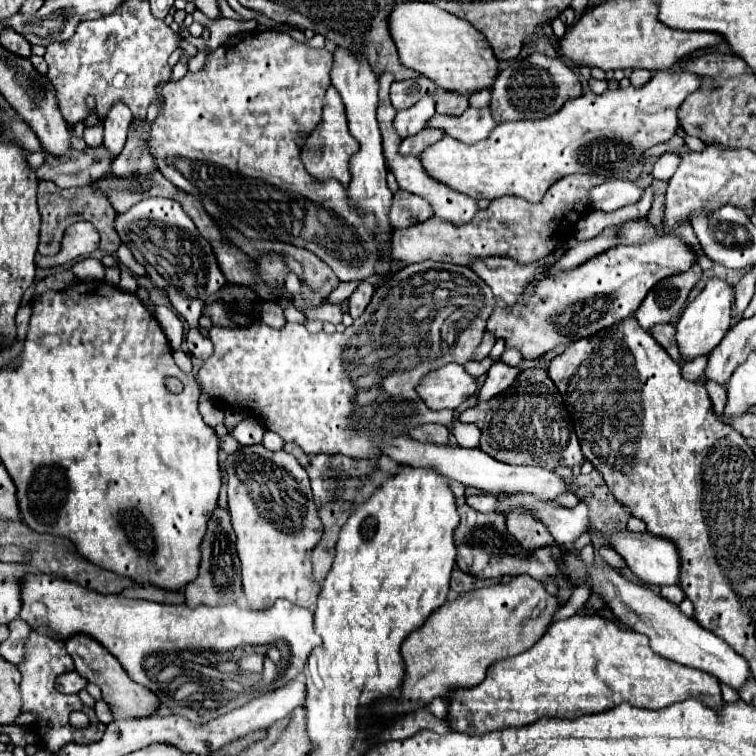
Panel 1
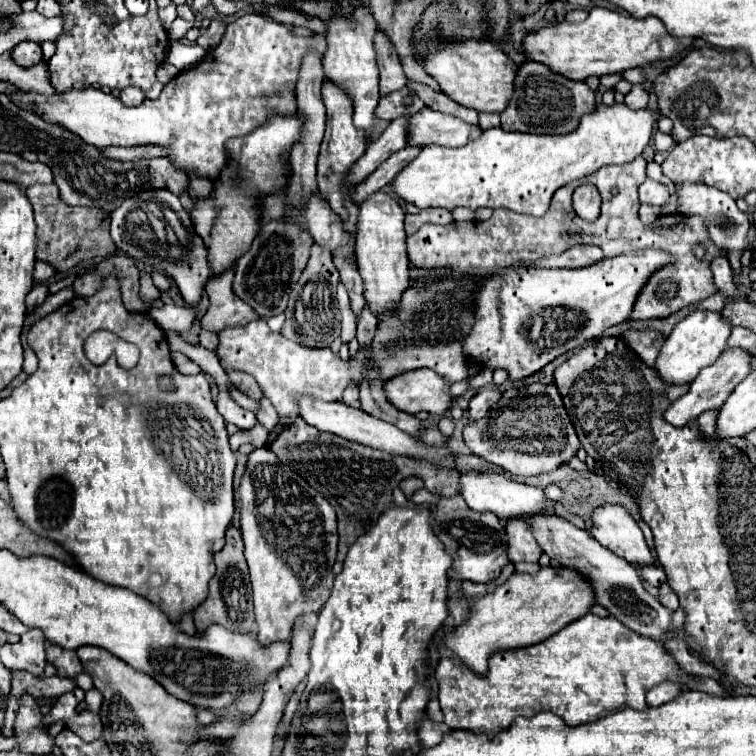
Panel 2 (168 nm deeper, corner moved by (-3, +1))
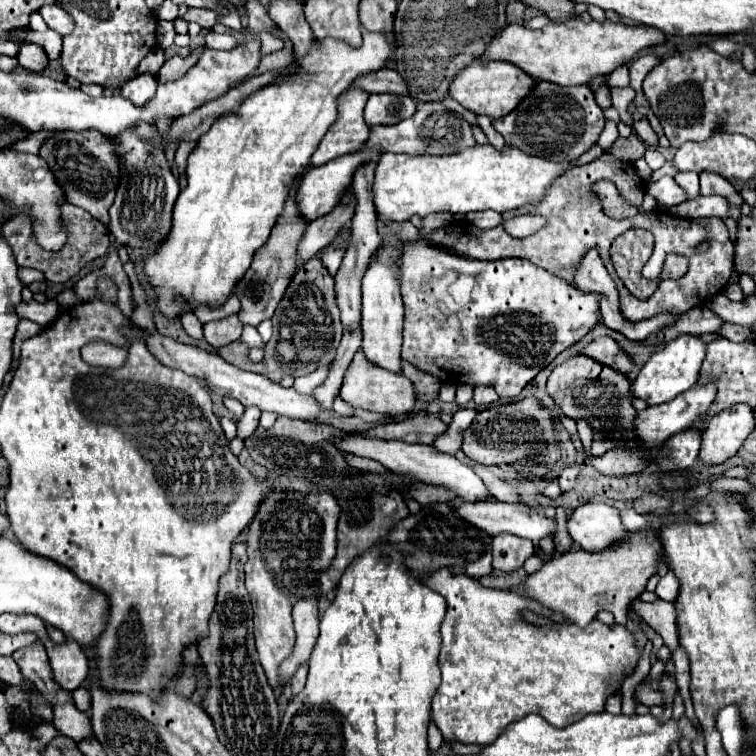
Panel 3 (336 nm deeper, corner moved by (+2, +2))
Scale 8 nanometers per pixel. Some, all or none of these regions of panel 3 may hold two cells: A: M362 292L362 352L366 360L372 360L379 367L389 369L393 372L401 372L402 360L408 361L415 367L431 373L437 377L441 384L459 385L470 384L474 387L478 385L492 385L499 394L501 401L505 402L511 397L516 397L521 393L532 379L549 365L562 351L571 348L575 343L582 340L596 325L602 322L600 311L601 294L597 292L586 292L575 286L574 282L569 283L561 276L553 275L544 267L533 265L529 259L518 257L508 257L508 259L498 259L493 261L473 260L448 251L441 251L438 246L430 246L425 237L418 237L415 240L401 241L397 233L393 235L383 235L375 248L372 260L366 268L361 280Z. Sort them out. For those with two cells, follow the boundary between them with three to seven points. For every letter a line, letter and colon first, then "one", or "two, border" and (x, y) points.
A: two, border (404, 241), (403, 255), (399, 262), (400, 293), (403, 303), (400, 348), (402, 359)

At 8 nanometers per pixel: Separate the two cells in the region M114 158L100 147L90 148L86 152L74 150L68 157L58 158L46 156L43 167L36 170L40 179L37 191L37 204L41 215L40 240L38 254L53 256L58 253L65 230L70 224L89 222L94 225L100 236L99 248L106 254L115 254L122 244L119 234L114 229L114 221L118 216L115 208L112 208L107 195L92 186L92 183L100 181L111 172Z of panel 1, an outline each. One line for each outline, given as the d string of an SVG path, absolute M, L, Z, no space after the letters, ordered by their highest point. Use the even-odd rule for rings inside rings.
M100 147L86 152L74 150L68 157L46 156L43 167L36 170L37 178L49 180L62 188L77 188L100 181L111 172L114 158Z
M40 180L37 191L37 204L41 215L40 240L38 254L53 256L58 253L65 230L70 224L89 222L94 225L100 236L99 248L106 254L115 254L122 244L119 234L114 229L114 221L118 216L112 208L107 195L92 184L77 188L62 188L49 180Z

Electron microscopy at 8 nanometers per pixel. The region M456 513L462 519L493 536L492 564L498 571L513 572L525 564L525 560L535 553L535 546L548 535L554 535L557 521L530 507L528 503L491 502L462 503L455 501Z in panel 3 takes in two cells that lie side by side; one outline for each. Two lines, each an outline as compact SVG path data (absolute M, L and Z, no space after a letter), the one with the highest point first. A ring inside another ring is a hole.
M497 500L491 502L462 503L455 501L456 513L460 514L462 519L475 525L489 535L498 535L498 533L511 533L524 539L532 541L533 545L539 546L539 542L548 535L554 535L557 528L557 521L543 515L530 507L528 503L505 503Z
M511 533L493 536L492 564L498 571L513 572L525 564L525 560L535 553L535 546L529 539Z

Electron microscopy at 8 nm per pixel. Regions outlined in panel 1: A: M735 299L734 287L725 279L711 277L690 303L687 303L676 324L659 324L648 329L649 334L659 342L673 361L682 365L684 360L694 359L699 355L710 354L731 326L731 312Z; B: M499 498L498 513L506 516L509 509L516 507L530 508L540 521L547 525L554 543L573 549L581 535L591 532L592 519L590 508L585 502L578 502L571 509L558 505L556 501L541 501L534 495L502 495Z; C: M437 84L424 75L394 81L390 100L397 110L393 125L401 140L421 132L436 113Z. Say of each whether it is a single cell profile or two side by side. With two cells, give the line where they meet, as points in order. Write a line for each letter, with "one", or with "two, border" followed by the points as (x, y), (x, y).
A: two, border (674, 324), (675, 342), (683, 360)
B: one
C: two, border (434, 94), (424, 94), (409, 107), (397, 111)

